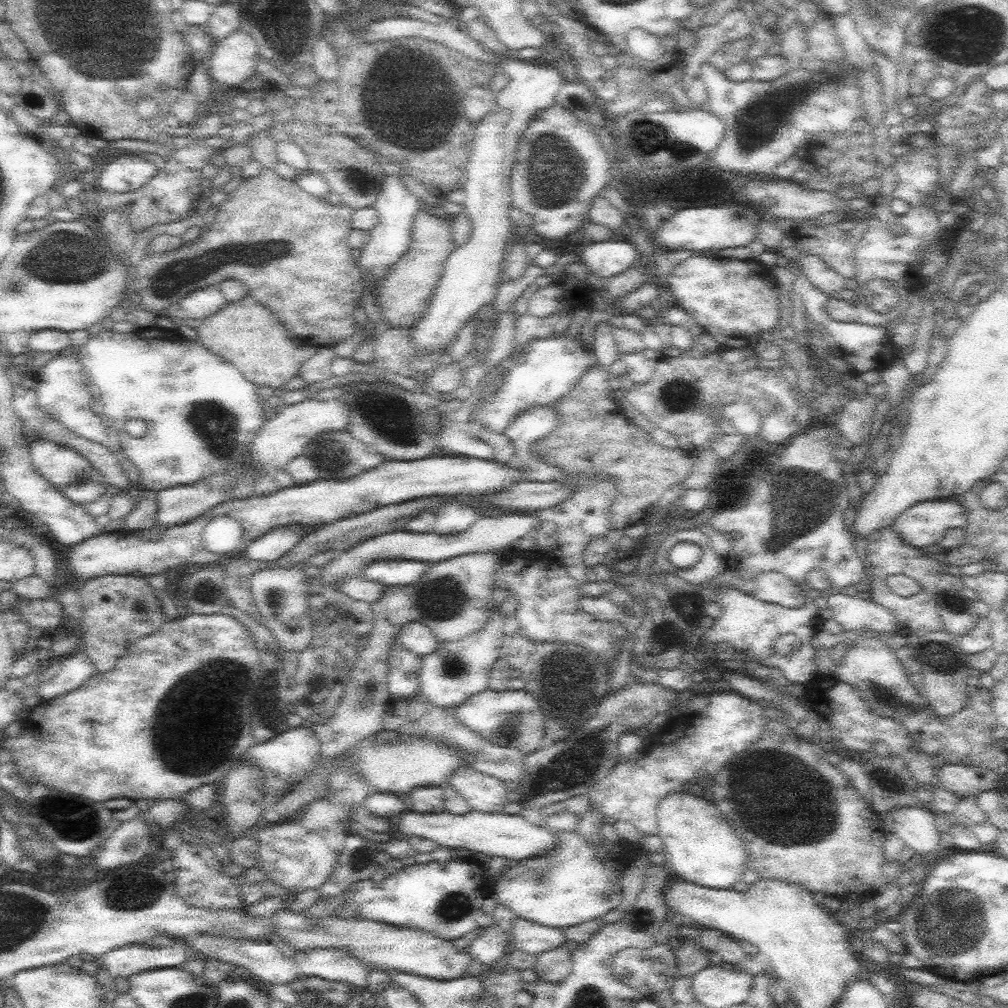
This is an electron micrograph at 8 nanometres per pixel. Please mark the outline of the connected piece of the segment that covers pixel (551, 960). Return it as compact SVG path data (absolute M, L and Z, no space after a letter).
M567 942L561 948L538 955L533 968L537 973L537 978L554 984L564 982L564 979L568 978L572 972L572 949Z

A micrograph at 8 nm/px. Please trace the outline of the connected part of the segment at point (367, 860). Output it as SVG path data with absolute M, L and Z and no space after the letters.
M350 833L346 837L344 848L341 850L338 865L334 868L330 879L320 888L321 898L328 899L340 896L340 894L348 892L355 883L370 879L382 861L382 845L377 844L372 839Z

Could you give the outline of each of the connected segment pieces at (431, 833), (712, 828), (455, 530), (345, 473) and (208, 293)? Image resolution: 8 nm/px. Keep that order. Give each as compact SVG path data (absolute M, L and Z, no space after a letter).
M409 809L406 812L394 822L394 832L401 838L419 836L433 840L438 846L466 848L473 852L486 852L488 856L506 856L509 860L518 862L546 854L555 849L555 846L560 842L558 833L544 828L542 824L530 823L520 814L472 810L468 814L462 815L452 814L447 810L437 813L419 813Z
M687 791L672 793L659 804L656 817L672 874L685 882L718 890L732 889L736 882L748 879L748 849L716 804Z
M443 504L436 512L433 532L442 535L456 535L469 530L482 514L476 508L464 504Z
M349 431L329 432L314 437L303 454L310 458L311 462L314 462L314 466L320 472L320 478L337 481L358 477L368 470L377 468L387 460L375 446L357 440Z
M212 285L187 294L182 300L170 305L165 314L172 319L200 318L203 320L222 310L226 303L226 297L222 294L219 285Z

